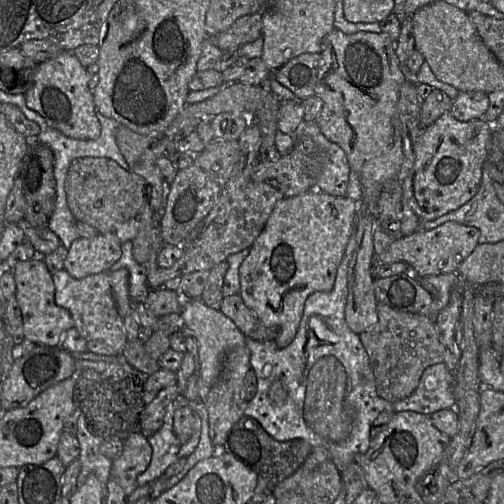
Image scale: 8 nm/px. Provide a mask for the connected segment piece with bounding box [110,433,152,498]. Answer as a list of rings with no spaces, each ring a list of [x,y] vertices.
[[[142,433],[132,434],[125,442],[121,454],[113,460],[110,478],[123,489],[126,498],[137,488],[137,477],[150,464],[152,447]]]

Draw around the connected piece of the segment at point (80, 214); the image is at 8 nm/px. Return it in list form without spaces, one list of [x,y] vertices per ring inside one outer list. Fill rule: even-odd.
[[[80,157],[69,165],[65,192],[69,209],[77,221],[84,222],[98,233],[114,232],[122,223],[138,218],[145,209],[149,183],[133,171],[123,169],[115,160]]]

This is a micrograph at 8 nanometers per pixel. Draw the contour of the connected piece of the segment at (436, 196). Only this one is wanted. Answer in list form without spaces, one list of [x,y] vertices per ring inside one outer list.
[[[450,111],[424,128],[414,145],[414,164],[402,183],[405,201],[421,221],[437,219],[466,204],[479,190],[484,164],[490,156],[492,124],[484,119],[458,121]]]

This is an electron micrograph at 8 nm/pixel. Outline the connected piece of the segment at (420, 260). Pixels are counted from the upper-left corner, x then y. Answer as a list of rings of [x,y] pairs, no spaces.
[[[448,221],[431,230],[417,232],[396,240],[382,254],[375,257],[375,263],[406,263],[413,274],[428,277],[456,273],[461,263],[477,247],[480,232],[477,228]]]

